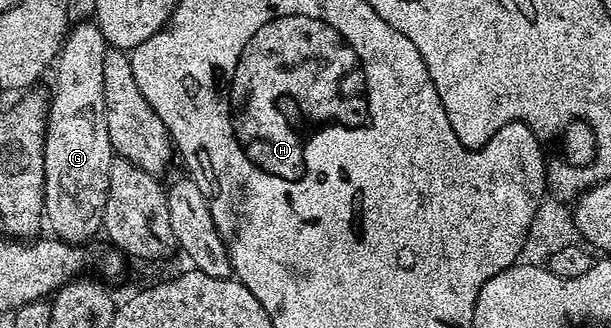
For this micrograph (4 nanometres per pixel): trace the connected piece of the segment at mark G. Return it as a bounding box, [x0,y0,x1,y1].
[44,21,114,245]

